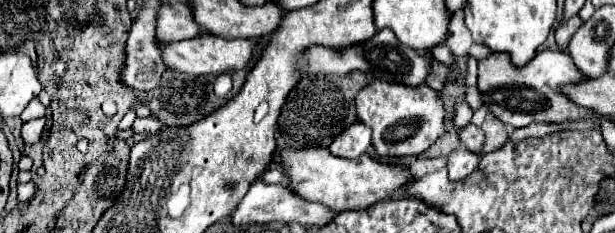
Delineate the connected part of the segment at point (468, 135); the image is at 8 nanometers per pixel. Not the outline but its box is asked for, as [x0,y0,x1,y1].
[459,123,485,153]

